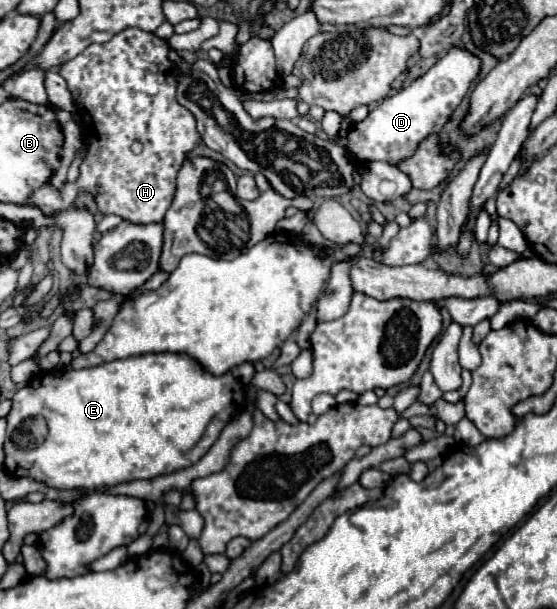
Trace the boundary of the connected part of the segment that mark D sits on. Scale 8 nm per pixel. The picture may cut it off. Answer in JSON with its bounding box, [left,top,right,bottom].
[347,48,481,166]

